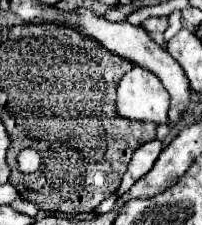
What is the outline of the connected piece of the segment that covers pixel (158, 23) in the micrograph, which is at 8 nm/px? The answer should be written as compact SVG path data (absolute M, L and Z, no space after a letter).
M161 16L161 18L147 18L145 22L143 22L143 28L147 30L147 32L165 32L167 30L167 18L165 16Z

